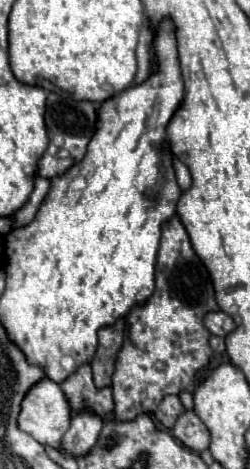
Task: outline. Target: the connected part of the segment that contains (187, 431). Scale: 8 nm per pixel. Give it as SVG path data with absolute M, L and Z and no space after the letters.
M189 410L183 412L177 418L171 432L181 444L185 444L187 448L191 448L195 452L203 452L209 448L209 440L211 440L209 430L205 428L205 424L199 420L199 416L195 412L189 412Z

